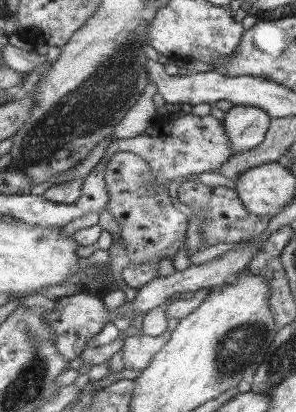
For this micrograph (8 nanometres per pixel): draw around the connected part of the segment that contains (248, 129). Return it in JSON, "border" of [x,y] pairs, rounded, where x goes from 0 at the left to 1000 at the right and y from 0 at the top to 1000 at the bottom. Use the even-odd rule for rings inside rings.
{"border":[[[791,255],[750,294],[787,371],[848,367],[899,340],[916,286],[889,262]]]}

